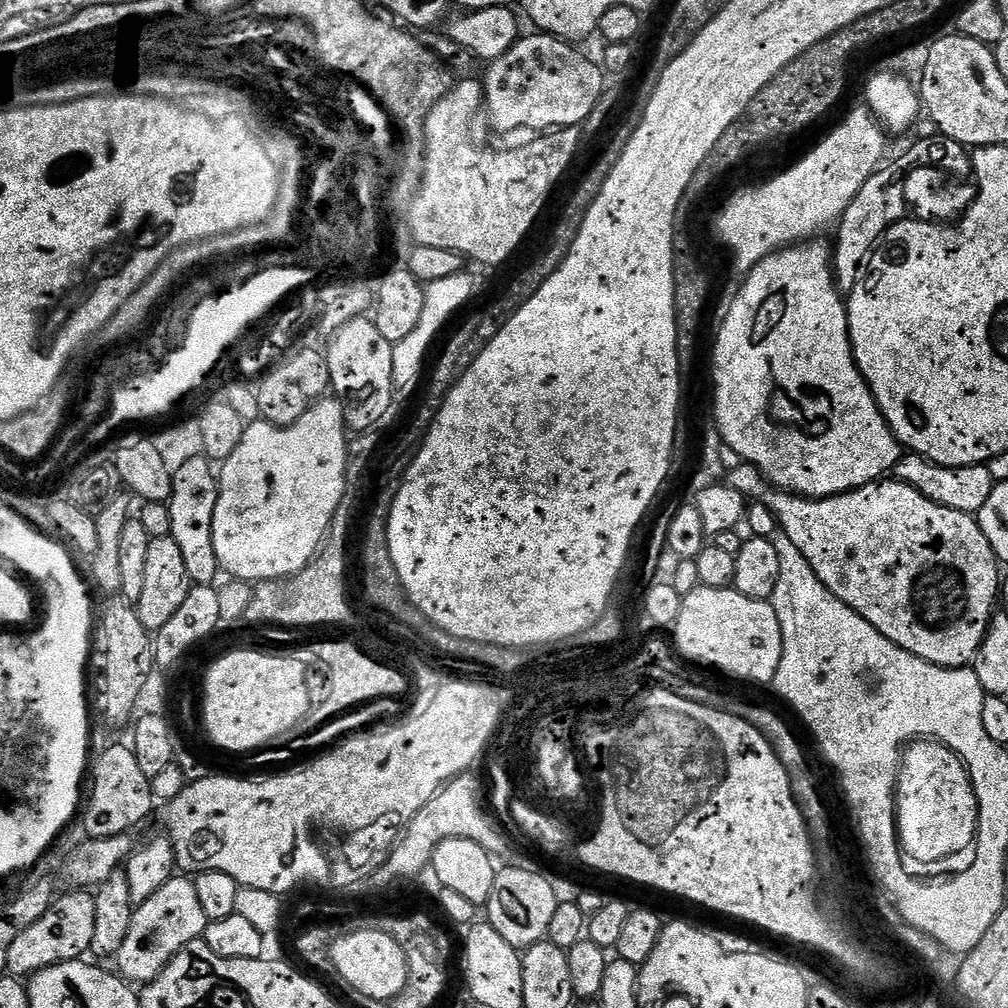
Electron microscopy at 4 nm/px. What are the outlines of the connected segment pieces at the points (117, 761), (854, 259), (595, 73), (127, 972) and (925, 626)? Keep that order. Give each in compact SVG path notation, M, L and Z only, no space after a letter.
M127 743L124 744L112 744L97 760L95 757L90 772L92 797L89 800L87 797L83 812L84 828L88 831L85 833L93 840L131 833L131 828L138 827L154 807L152 782L146 778L146 774L142 774L142 766L138 766L135 751Z
M917 139L917 144L909 152L904 152L896 161L885 163L854 194L850 206L840 215L836 232L836 244L832 248L832 274L836 278L836 288L841 294L853 292L862 279L862 273L880 241L893 226L909 215L910 207L906 198L904 181L916 168L921 167L932 156L932 140Z
M547 34L535 35L521 35L509 52L487 65L488 73L484 76L484 88L482 87L482 104L486 109L486 116L492 119L494 127L501 128L504 132L512 132L515 128L555 130L583 125L606 89L605 69L597 61L596 65L594 61L587 60L576 49L579 47L567 40Z
M174 878L166 882L158 894L135 905L126 942L122 942L122 950L115 954L119 975L136 986L143 986L149 980L158 978L178 950L203 937L208 922L206 910L202 910L202 902L198 902L198 890L191 879Z
M744 463L742 466L738 466L738 470L730 470L727 472L726 482L749 501L766 505L775 514L779 531L790 538L794 548L802 550L802 554L806 554L806 562L810 562L814 574L827 586L830 594L834 594L842 602L846 602L846 606L850 606L850 610L862 614L862 618L866 618L866 622L870 622L870 626L874 626L874 630L878 630L878 634L886 634L886 638L890 638L890 642L902 646L902 650L906 650L934 666L966 668L976 659L978 650L988 633L992 616L998 610L996 599L1000 596L1002 565L997 560L990 542L986 542L986 534L982 534L979 519L975 515L938 506L934 502L930 502L930 498L918 494L918 490L914 490L914 486L906 486L901 480L895 478L881 478L875 484L867 484L837 496L824 496L821 500L813 500L811 496L797 496L794 492L786 492L777 488L775 484L770 484L763 472L753 464Z

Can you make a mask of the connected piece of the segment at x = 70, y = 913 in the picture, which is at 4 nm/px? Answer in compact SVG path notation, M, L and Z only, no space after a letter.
M68 890L65 896L57 895L50 910L46 910L34 926L26 926L26 930L10 942L10 954L6 954L7 975L30 978L55 964L81 959L94 942L95 901L95 895L88 890Z

